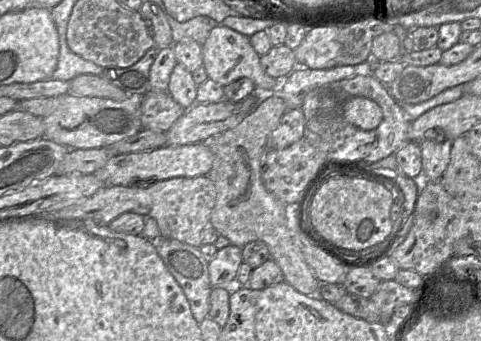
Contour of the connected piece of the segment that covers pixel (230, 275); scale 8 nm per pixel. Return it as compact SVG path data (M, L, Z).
M233 244L217 251L215 257L208 262L209 278L212 287L225 288L236 276L243 263L242 248Z

